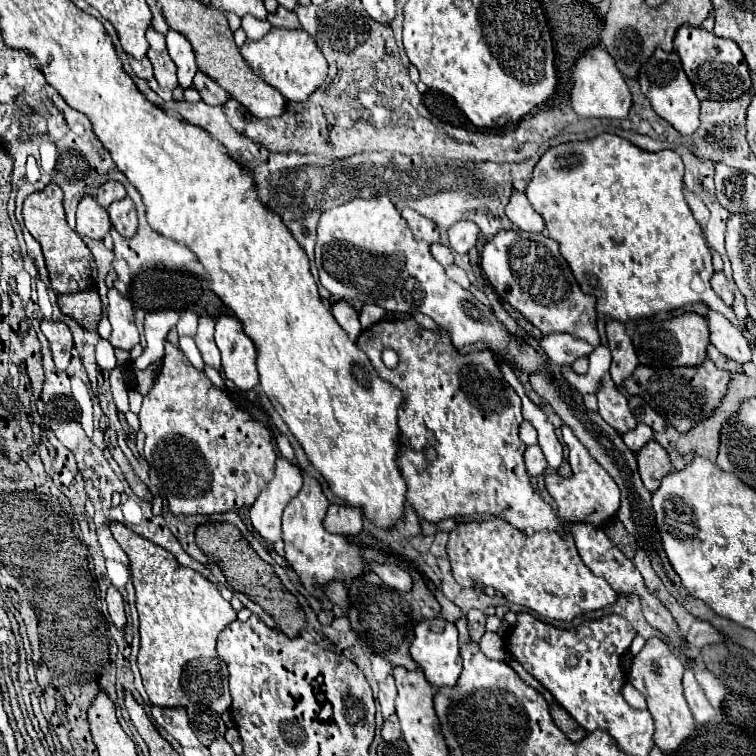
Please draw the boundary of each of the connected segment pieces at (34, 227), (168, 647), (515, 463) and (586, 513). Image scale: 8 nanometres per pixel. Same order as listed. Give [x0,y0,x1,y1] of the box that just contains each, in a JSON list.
[[23,183,95,295],[109,521,237,711],[357,319,565,535],[545,426,619,528]]

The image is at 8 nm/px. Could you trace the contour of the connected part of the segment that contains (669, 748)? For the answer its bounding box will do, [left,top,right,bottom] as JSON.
[629,639,695,755]

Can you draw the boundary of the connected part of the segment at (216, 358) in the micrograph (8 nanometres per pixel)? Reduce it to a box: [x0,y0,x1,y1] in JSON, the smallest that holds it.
[195,317,221,369]

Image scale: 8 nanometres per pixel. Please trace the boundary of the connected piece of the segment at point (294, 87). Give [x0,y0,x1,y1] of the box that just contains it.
[241,27,327,103]

